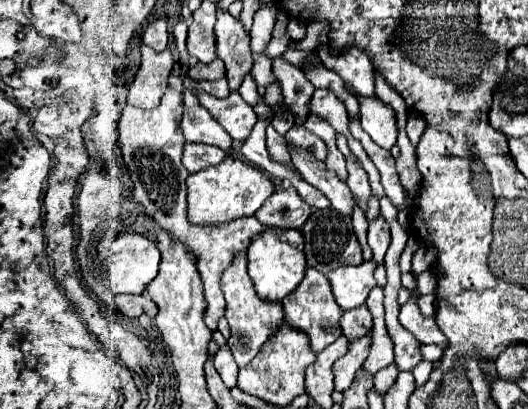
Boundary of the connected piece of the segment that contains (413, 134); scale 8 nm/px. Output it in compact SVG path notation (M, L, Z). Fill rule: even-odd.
M408 112L406 132L408 132L408 138L410 138L410 142L412 142L414 146L418 146L420 138L422 138L422 134L424 134L424 126L426 126L426 122L424 122L424 118L420 118L420 114Z

